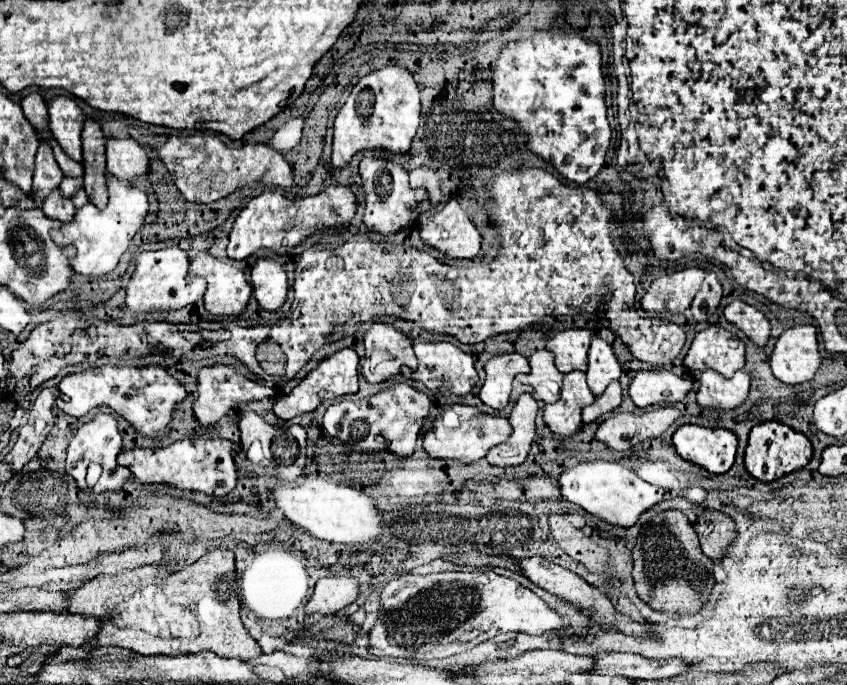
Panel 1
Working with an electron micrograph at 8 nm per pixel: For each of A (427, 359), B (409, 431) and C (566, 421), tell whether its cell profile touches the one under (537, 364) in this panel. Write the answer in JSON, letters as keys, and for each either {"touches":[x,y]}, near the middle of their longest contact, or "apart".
{"A":"apart","B":"apart","C":{"touches":[559,391]}}

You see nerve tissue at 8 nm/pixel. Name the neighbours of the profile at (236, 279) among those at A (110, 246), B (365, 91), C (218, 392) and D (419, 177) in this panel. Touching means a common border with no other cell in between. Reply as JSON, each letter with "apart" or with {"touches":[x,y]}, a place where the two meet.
{"A":"apart","B":"apart","C":"apart","D":"apart"}

